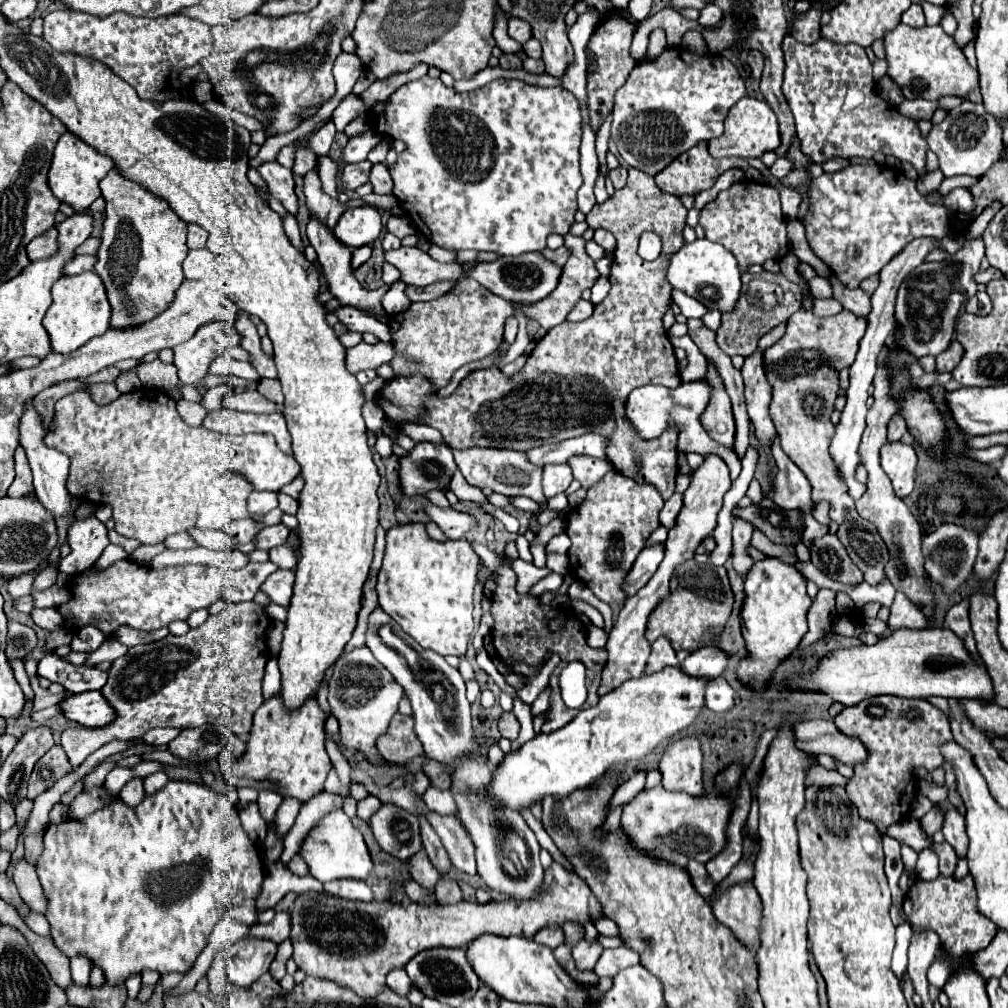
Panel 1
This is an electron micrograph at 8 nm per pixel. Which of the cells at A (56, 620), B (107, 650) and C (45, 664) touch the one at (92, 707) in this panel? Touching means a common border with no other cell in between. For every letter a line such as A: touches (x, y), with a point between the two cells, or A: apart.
A: apart
B: apart
C: touches (86, 691)

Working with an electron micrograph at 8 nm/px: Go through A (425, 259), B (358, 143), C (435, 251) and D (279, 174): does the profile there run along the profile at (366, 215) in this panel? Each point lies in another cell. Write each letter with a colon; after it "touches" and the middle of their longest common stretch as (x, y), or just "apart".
A: apart
B: apart
C: apart
D: apart

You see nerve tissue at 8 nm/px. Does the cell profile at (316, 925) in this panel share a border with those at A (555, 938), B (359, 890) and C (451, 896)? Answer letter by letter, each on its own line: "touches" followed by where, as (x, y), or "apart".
A: touches (546, 927)
B: touches (345, 899)
C: touches (449, 904)

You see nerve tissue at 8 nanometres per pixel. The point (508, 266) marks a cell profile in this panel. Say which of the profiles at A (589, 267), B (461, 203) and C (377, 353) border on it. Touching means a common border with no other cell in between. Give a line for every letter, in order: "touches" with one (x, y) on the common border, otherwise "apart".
A: touches (548, 293)
B: touches (519, 254)
C: apart

